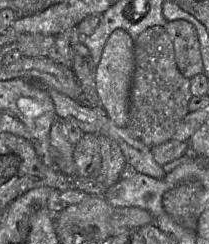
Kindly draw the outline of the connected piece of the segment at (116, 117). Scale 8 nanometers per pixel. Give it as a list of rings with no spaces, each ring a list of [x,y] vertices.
[[[116,29],[105,43],[95,72],[99,104],[112,122],[121,128],[125,128],[129,120],[129,92],[134,71],[134,44],[135,41],[125,30]]]

